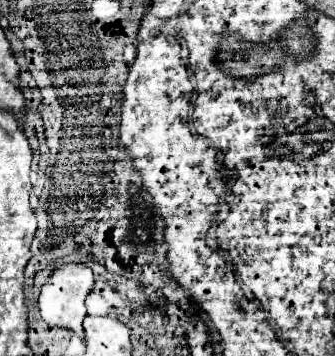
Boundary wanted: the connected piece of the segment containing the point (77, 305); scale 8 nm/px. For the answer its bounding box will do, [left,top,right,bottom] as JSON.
[39,263,95,339]

